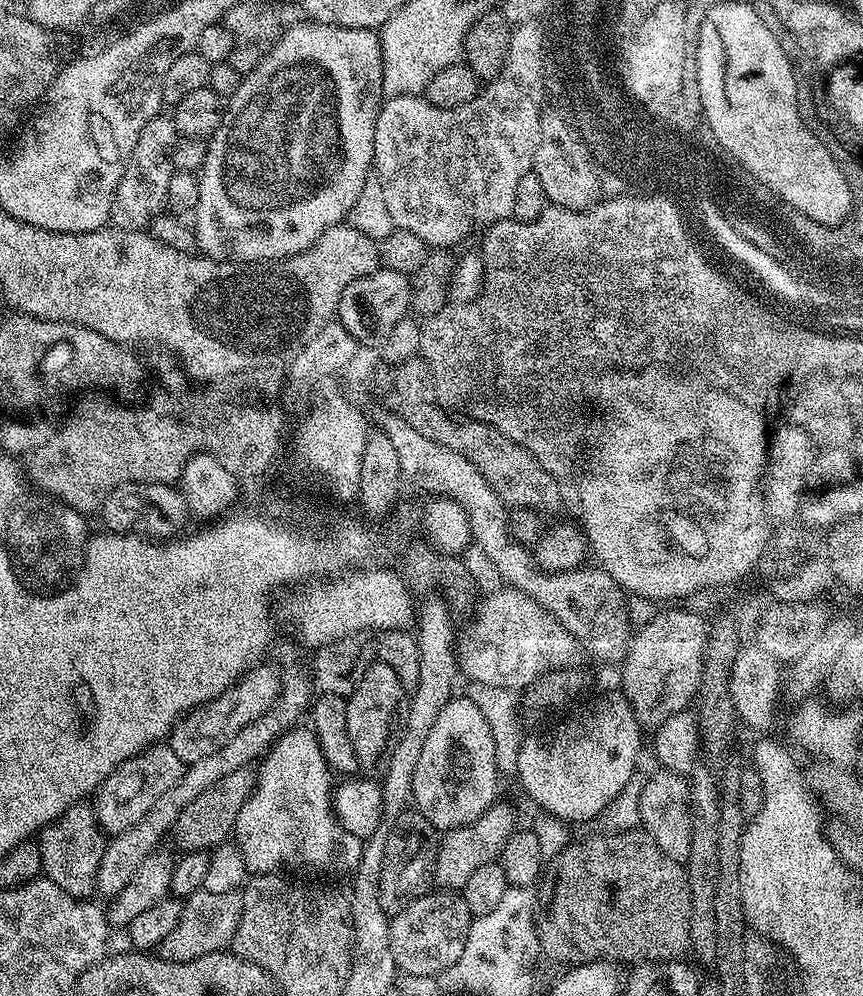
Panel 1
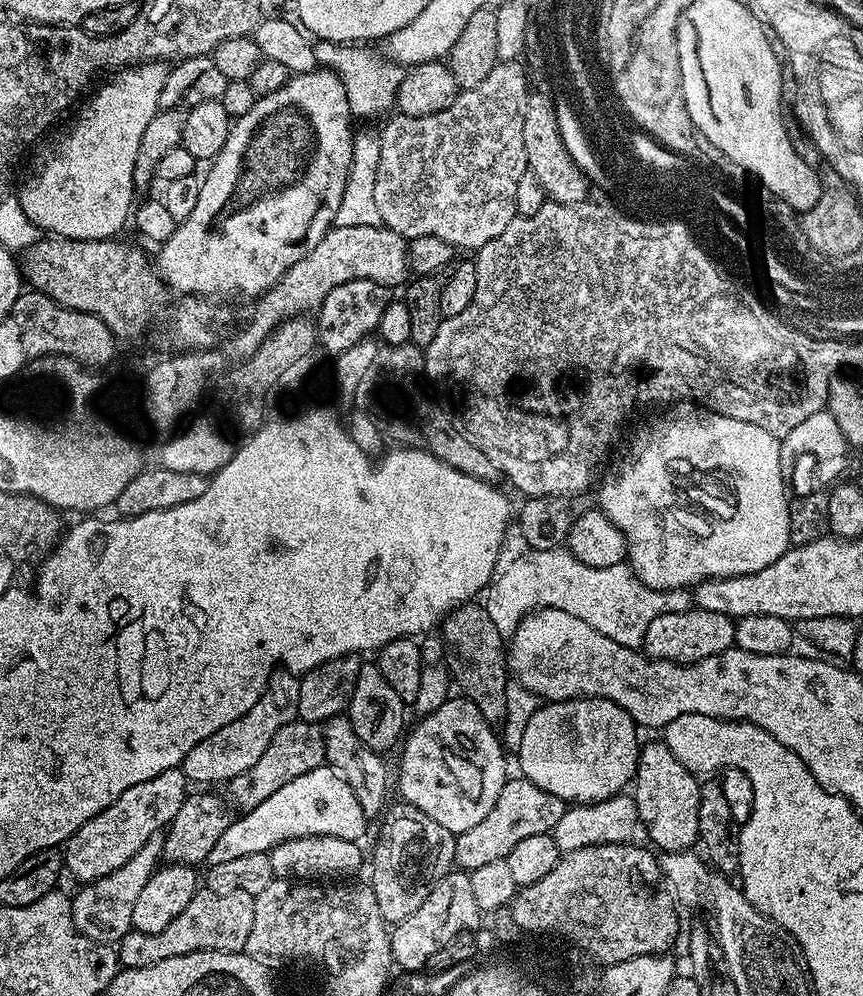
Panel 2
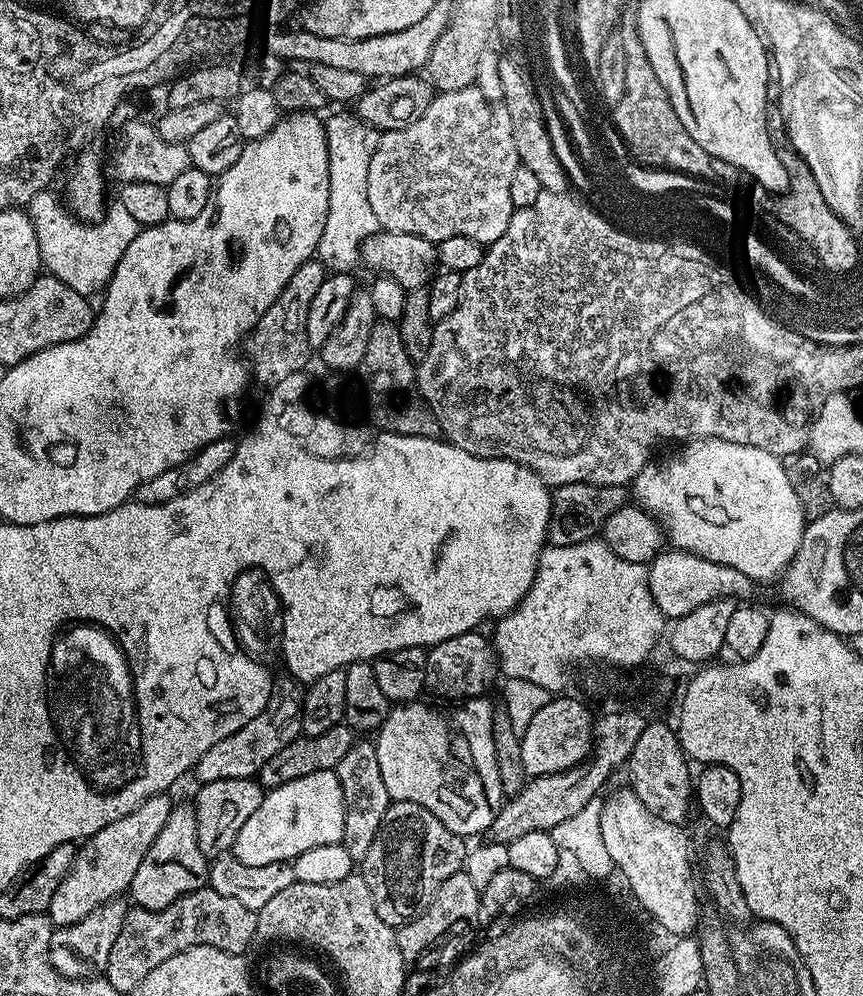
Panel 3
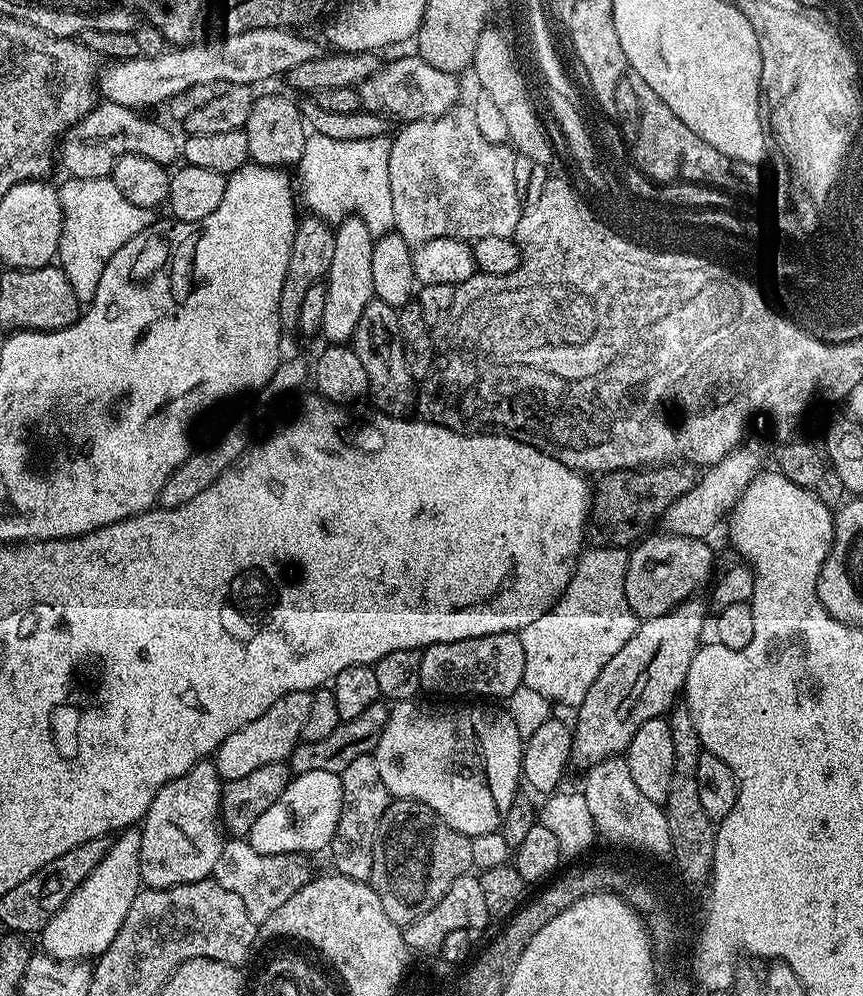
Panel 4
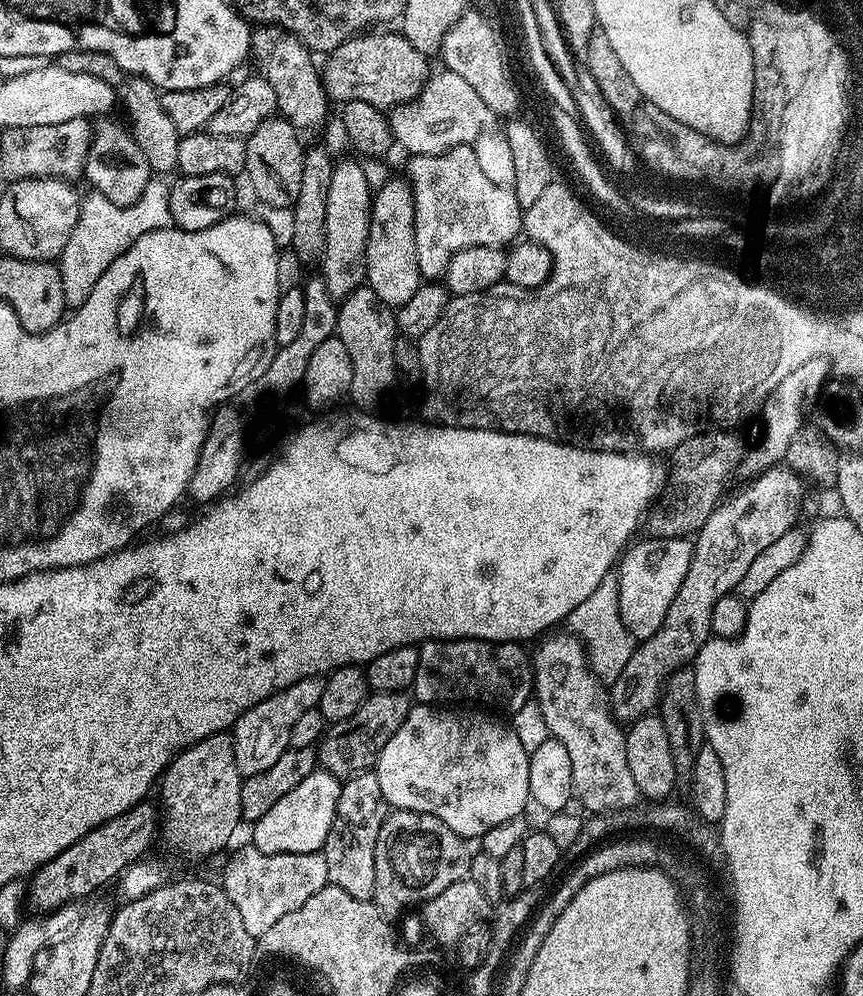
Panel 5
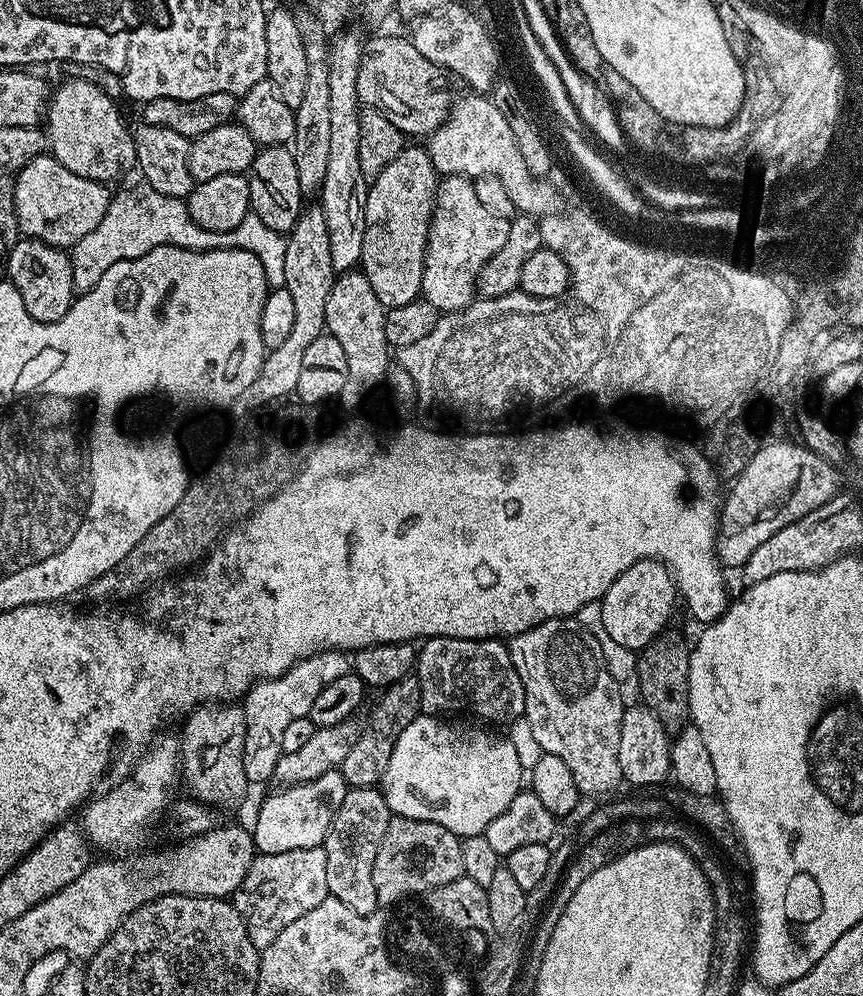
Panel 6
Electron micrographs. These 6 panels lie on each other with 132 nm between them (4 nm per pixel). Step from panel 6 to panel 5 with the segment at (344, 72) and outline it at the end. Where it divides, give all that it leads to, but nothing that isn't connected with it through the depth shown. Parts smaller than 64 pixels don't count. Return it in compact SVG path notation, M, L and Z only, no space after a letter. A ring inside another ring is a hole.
M359 159L344 160L341 164L339 161L333 167L330 194L326 194L326 238L322 253L322 275L326 290L337 302L365 283L364 259L372 217L373 195L374 190L366 182L364 165Z

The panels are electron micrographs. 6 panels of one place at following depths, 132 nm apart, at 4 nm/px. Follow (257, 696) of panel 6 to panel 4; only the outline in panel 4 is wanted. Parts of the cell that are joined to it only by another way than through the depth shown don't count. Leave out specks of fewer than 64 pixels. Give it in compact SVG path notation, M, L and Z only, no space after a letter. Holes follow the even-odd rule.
M311 692L286 694L282 698L278 698L278 702L274 702L274 706L270 706L270 710L266 710L266 714L262 714L262 718L254 718L254 722L242 726L242 730L234 730L234 734L230 734L230 738L226 738L226 742L222 742L222 746L217 748L214 753L214 763L221 781L227 782L234 778L242 778L245 774L251 774L253 770L258 770L262 766L287 761L296 745L301 743L302 726L306 723L311 701Z

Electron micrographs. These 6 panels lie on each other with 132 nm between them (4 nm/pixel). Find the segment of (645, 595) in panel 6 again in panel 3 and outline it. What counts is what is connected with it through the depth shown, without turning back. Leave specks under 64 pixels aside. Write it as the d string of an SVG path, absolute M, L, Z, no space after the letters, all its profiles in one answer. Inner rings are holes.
M664 550L655 556L647 565L650 594L654 594L654 602L666 618L675 618L690 614L690 610L698 610L698 606L706 606L706 602L715 600L733 600L744 602L754 588L754 582L742 570L734 570L734 566L722 566L718 562L710 562L693 552Z

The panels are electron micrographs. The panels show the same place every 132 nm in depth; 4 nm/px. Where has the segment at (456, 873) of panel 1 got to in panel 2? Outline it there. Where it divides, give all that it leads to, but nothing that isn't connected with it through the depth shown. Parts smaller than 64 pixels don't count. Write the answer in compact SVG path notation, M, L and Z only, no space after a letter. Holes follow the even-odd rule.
M509 778L504 781L502 794L498 794L498 802L490 809L490 814L482 818L482 822L470 826L470 830L456 836L454 846L455 867L471 874L478 866L487 866L489 862L507 860L510 850L522 842L522 838L530 838L534 834L551 833L558 825L566 809L562 798L554 798L554 794L546 794L538 786L523 778Z

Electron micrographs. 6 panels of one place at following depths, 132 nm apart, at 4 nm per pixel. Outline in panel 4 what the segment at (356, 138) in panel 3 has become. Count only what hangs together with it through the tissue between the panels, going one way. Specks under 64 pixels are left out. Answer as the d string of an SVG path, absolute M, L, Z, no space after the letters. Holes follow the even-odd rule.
M315 134L309 135L306 146L302 150L302 158L298 165L298 188L308 200L340 200L341 217L353 214L366 224L366 230L373 237L379 238L393 231L393 203L390 202L390 146L391 139L387 135L378 138L358 138L358 142L338 142L338 138L326 138Z

